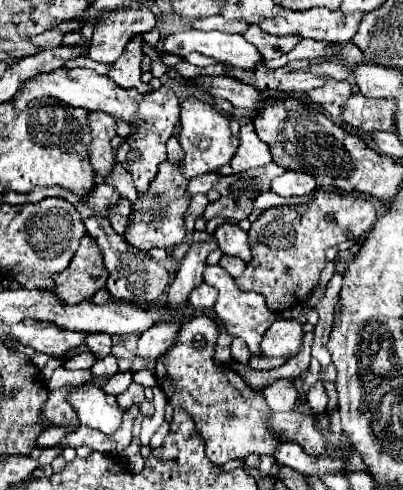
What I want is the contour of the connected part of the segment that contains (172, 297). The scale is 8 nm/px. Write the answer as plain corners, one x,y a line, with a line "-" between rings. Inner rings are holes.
211,239
211,243
199,243
199,245
191,245
191,249
187,251
185,259
179,265
179,271
173,279
173,283
169,285
167,291
167,309
175,311
179,305
183,305
191,291
195,291
201,283
203,283
203,265
205,259
211,251
217,249
215,239

